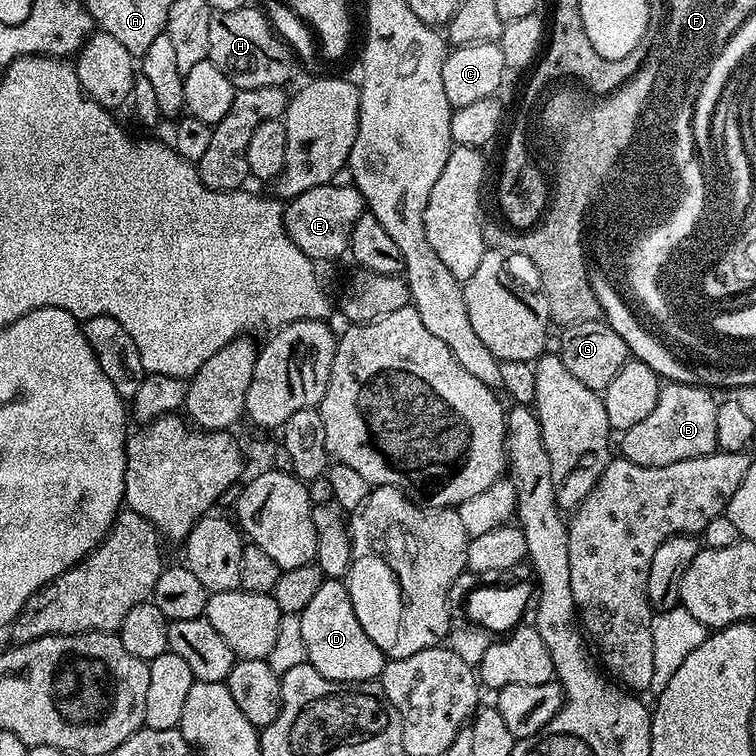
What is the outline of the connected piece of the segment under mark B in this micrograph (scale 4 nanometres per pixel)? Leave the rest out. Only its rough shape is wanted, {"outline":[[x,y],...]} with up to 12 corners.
{"outline":[[665,383],[619,437],[638,466],[717,451],[717,397]]}

